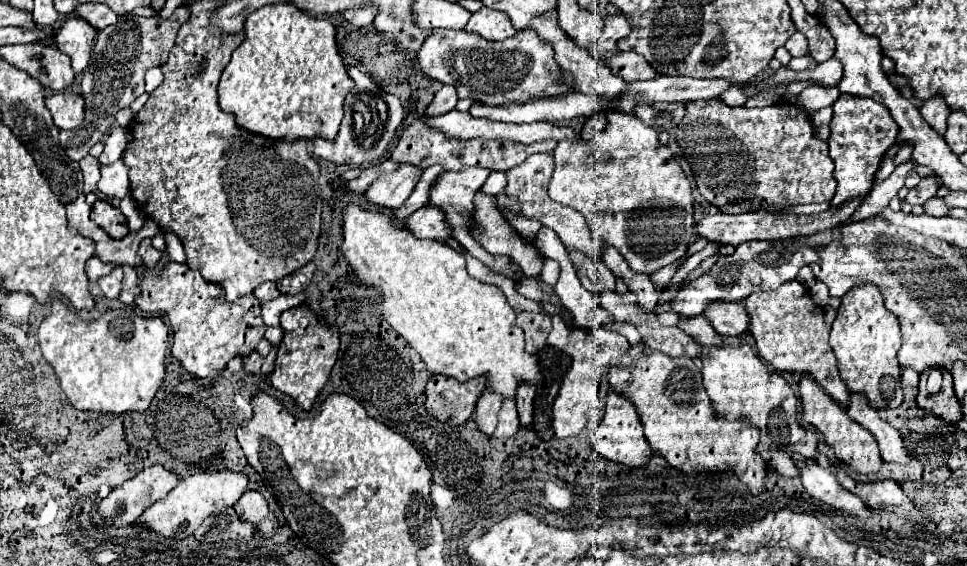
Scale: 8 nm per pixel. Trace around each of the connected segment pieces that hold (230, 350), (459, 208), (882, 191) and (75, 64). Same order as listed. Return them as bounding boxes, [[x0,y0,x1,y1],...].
[[135,263,271,379],[431,167,489,249],[847,163,913,223],[55,17,97,75]]

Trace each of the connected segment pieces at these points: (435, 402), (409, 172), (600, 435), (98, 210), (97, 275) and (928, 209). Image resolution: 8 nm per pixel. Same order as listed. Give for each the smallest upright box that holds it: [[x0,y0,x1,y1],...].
[[425,375,485,425],[363,163,423,209],[593,391,653,467],[91,201,129,239],[85,255,113,281],[923,197,949,215]]

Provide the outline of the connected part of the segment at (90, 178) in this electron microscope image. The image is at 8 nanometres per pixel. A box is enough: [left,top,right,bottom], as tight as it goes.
[81,155,99,193]

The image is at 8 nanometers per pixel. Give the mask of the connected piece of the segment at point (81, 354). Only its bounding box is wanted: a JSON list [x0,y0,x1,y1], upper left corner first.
[39,299,169,415]

